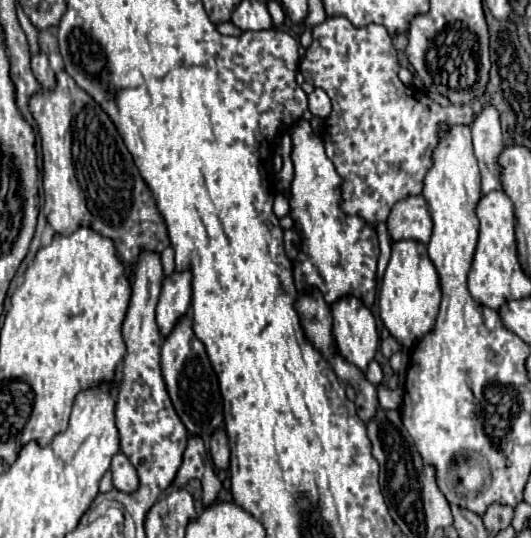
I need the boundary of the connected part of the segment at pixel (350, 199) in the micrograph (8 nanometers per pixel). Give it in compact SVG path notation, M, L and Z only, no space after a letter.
M344 16L334 20L326 18L322 24L312 28L312 44L306 50L300 72L306 82L322 88L332 100L332 114L326 120L326 130L322 134L326 154L334 162L336 172L342 176L342 208L348 214L362 216L370 226L386 220L390 208L408 196L418 196L422 192L422 182L432 166L432 152L448 132L446 126L472 124L474 112L470 106L440 106L424 90L408 88L398 80L398 58L392 46L392 38L386 28L370 24L366 28L354 28Z

